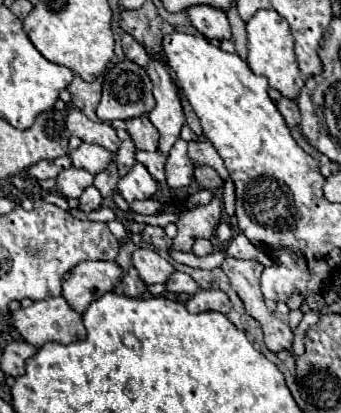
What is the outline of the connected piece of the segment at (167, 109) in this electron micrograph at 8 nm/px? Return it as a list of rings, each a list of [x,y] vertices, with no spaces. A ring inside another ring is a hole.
[[[149,54],[147,74],[153,82],[153,96],[157,102],[157,106],[149,112],[149,120],[159,132],[159,150],[163,154],[169,154],[185,124],[185,114],[181,108],[177,88],[171,80],[169,68],[153,54]]]

